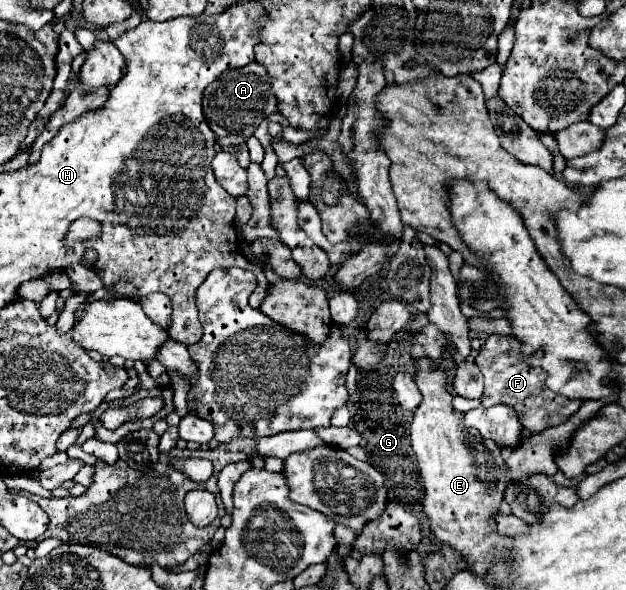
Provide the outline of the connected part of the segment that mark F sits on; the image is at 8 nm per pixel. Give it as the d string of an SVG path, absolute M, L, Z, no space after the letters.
M489 335L485 347L475 357L477 367L485 377L485 393L481 401L483 407L491 407L495 403L507 403L515 407L521 417L521 425L531 433L541 433L547 427L565 423L567 417L581 407L581 401L567 401L567 397L549 391L545 387L547 373L543 369L533 369L527 361L529 357L523 357L521 353L521 341L509 335Z

